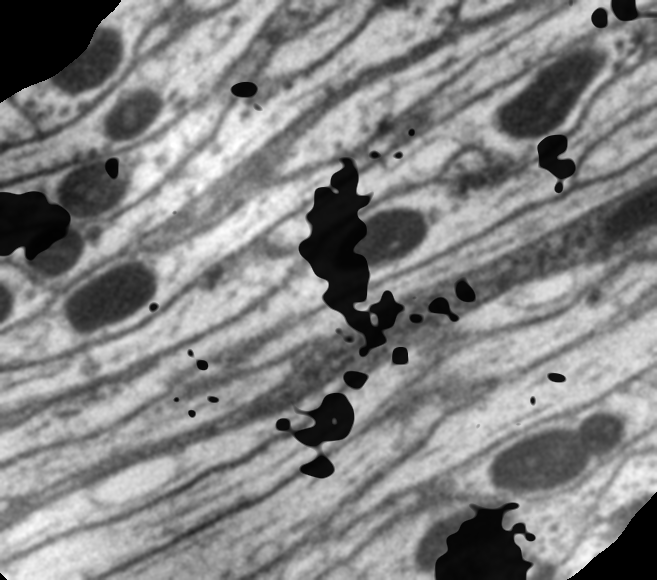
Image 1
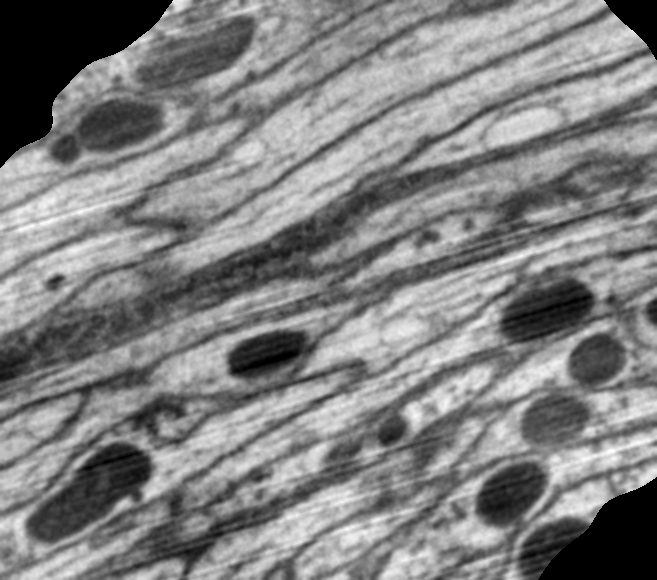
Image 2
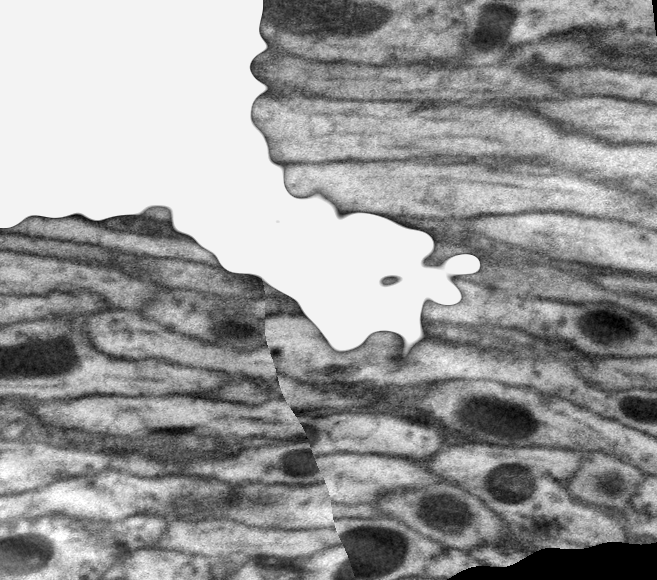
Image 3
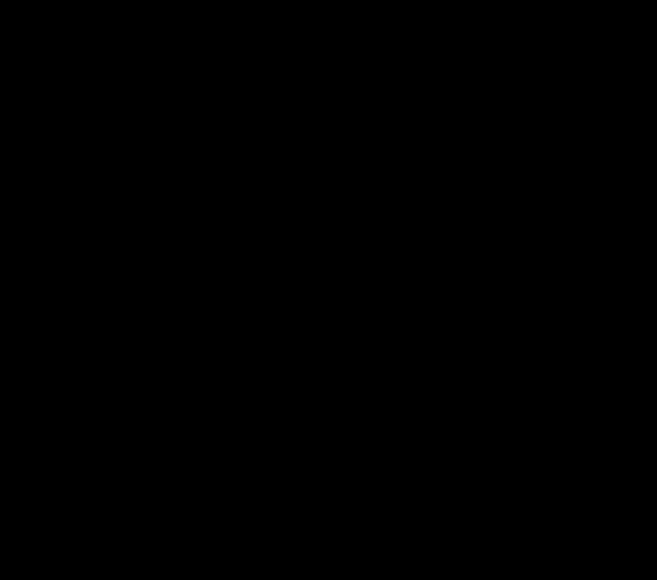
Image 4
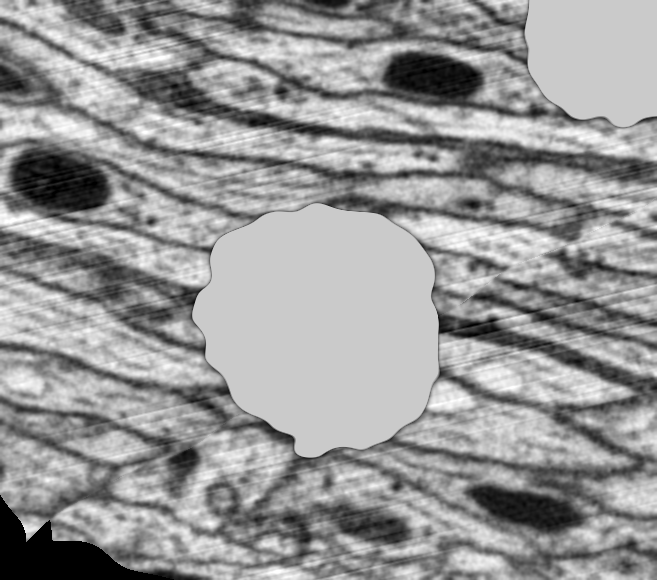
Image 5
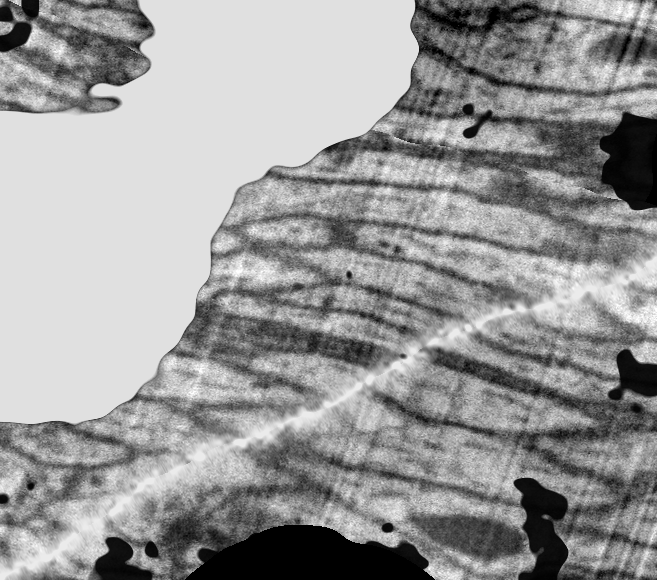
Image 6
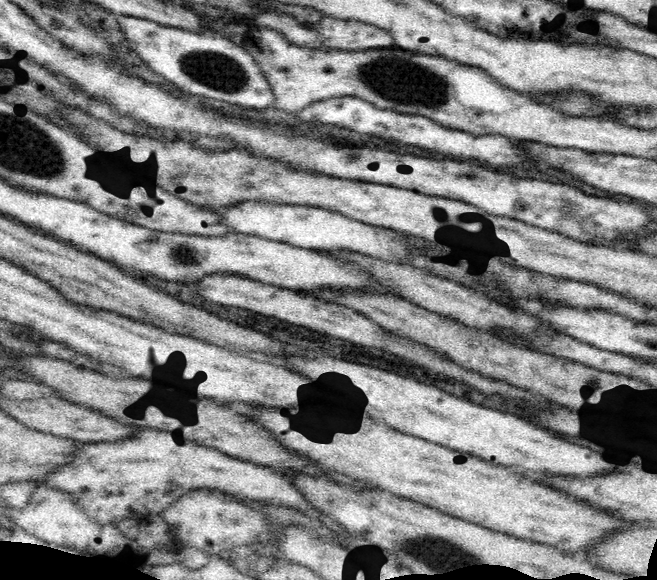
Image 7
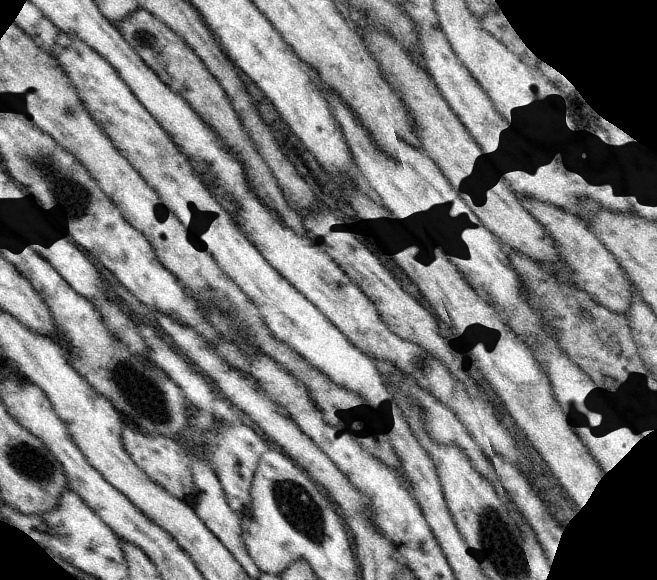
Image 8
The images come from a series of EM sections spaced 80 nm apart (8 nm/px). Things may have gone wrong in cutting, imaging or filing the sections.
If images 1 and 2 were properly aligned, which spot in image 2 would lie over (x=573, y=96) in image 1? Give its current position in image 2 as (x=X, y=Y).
(x=70, y=487)

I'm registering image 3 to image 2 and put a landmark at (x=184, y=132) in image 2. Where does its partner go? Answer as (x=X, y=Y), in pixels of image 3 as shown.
(x=277, y=74)

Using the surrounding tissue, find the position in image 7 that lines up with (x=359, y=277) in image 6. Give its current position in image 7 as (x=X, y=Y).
(x=358, y=275)

